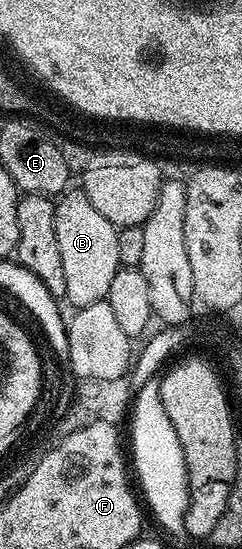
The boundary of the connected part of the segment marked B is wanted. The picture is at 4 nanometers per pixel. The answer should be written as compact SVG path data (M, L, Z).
M80 190L66 191L56 201L55 238L59 238L59 258L63 262L63 275L67 281L64 299L73 303L74 309L91 306L106 299L111 290L119 262L118 229L114 228Z

